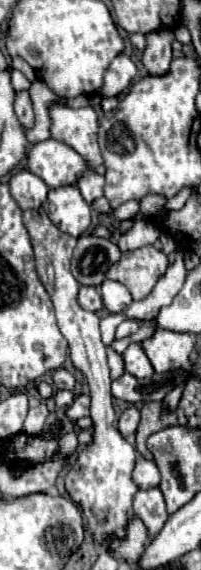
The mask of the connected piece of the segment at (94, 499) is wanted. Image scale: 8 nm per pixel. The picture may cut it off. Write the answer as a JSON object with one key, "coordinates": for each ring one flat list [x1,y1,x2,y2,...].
{"coordinates":[[27,210,23,212,25,228,31,236,31,246,35,252,37,276,45,290,49,292,57,324,65,340,69,342,73,366,83,372,91,388,91,420,93,420,93,442,79,452,75,466,67,472,65,490,71,500,81,508,87,528,95,538,95,544,105,544,111,536,123,540,127,530,127,522,131,518,131,500,139,490,131,480,131,472,135,466,135,448,119,434,115,428,115,412,113,412,113,394,111,394,111,378,107,368,107,352,99,334,99,316,95,312,87,312,77,302,79,282,71,274,71,254,77,240,71,234,61,232,51,224,45,210]]}

